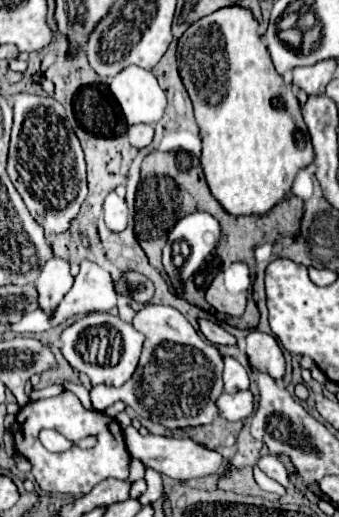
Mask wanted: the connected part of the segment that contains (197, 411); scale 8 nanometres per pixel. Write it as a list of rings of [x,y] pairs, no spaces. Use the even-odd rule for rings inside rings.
[[[146,305],[136,313],[132,325],[146,337],[138,369],[118,389],[106,385],[92,387],[90,399],[94,409],[104,411],[116,401],[124,401],[140,417],[152,419],[168,429],[212,423],[218,415],[216,401],[224,391],[224,363],[218,347],[204,339],[174,307]]]

